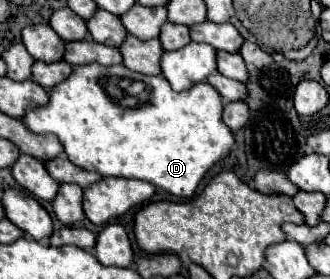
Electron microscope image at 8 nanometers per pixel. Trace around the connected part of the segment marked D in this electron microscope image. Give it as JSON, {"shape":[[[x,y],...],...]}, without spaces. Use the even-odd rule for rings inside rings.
{"shape":[[[89,63],[73,67],[71,77],[49,91],[47,105],[25,111],[23,123],[35,133],[57,135],[69,161],[81,169],[95,171],[101,177],[131,177],[149,181],[171,195],[189,199],[211,165],[223,159],[235,143],[233,133],[221,121],[221,111],[221,97],[209,83],[197,83],[175,93],[163,75],[151,77],[129,71],[123,65],[105,67]]]}

